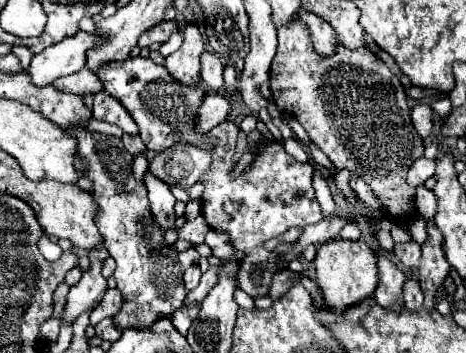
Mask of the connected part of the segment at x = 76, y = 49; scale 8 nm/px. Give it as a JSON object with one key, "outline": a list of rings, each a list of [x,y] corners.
{"outline":[[[79,31],[75,37],[63,39],[61,43],[47,47],[39,55],[33,55],[27,75],[31,77],[35,87],[47,87],[55,79],[83,69],[87,49],[99,43],[103,43],[103,37]]]}

